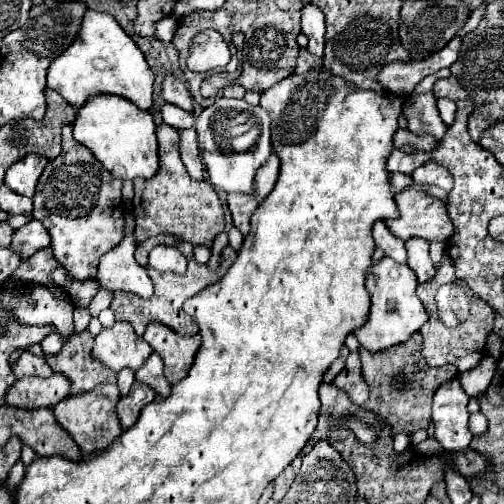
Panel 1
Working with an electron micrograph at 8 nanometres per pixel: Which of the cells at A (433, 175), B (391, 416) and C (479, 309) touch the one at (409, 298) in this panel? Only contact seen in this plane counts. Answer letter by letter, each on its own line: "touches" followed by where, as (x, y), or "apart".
A: apart
B: touches (387, 347)
C: touches (423, 306)

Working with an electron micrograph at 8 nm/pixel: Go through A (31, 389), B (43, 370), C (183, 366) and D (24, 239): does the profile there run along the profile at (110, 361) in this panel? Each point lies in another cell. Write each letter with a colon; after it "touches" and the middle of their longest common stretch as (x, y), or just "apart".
A: apart
B: apart
C: touches (147, 342)
D: apart

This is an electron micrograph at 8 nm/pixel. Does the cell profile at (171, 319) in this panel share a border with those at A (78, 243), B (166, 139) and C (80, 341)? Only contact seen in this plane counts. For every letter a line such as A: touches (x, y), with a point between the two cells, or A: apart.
A: apart
B: touches (160, 234)
C: apart

